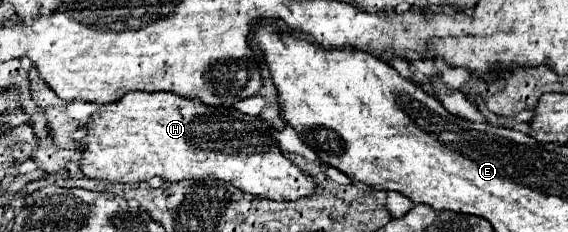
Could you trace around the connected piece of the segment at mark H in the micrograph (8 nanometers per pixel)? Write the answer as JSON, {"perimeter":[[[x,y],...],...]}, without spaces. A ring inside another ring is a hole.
{"perimeter":[[[132,91],[122,95],[122,99],[104,105],[102,111],[94,113],[84,125],[86,135],[80,139],[80,171],[88,179],[104,179],[110,183],[140,183],[152,177],[162,177],[164,181],[182,179],[222,179],[232,183],[244,193],[266,197],[272,201],[294,201],[314,193],[314,179],[310,179],[302,169],[298,169],[290,159],[278,151],[278,143],[268,131],[260,131],[262,119],[244,115],[236,109],[206,107],[196,99],[182,99],[170,93],[144,93]]]}

